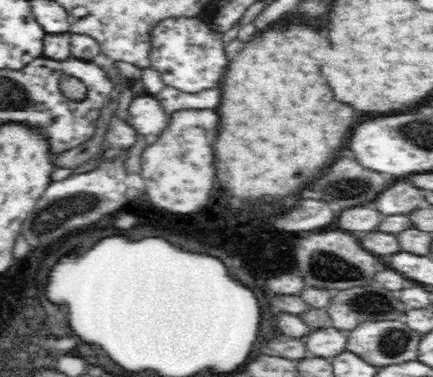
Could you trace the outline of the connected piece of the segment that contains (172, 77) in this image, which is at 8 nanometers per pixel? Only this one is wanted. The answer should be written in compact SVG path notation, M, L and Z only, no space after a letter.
M208 12L207 16L200 19L171 19L156 28L153 33L153 41L157 48L154 48L152 66L156 66L161 70L166 85L174 86L182 92L202 92L206 88L212 88L214 84L220 82L220 78L224 76L224 68L228 64L228 60L220 54L223 52L222 35L214 35L210 21L213 12Z

